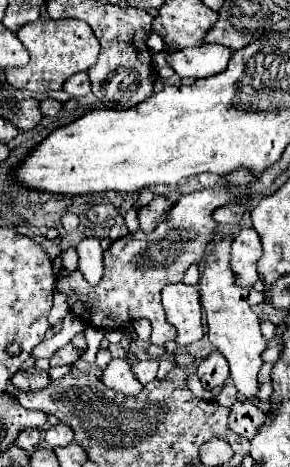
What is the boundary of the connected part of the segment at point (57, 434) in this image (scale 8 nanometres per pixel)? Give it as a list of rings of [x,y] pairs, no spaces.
[[[58,422],[56,426],[50,426],[50,428],[48,428],[44,440],[46,440],[46,444],[48,444],[50,448],[68,446],[68,444],[72,444],[72,440],[74,440],[74,432],[72,432],[72,428],[70,428],[68,424]]]

